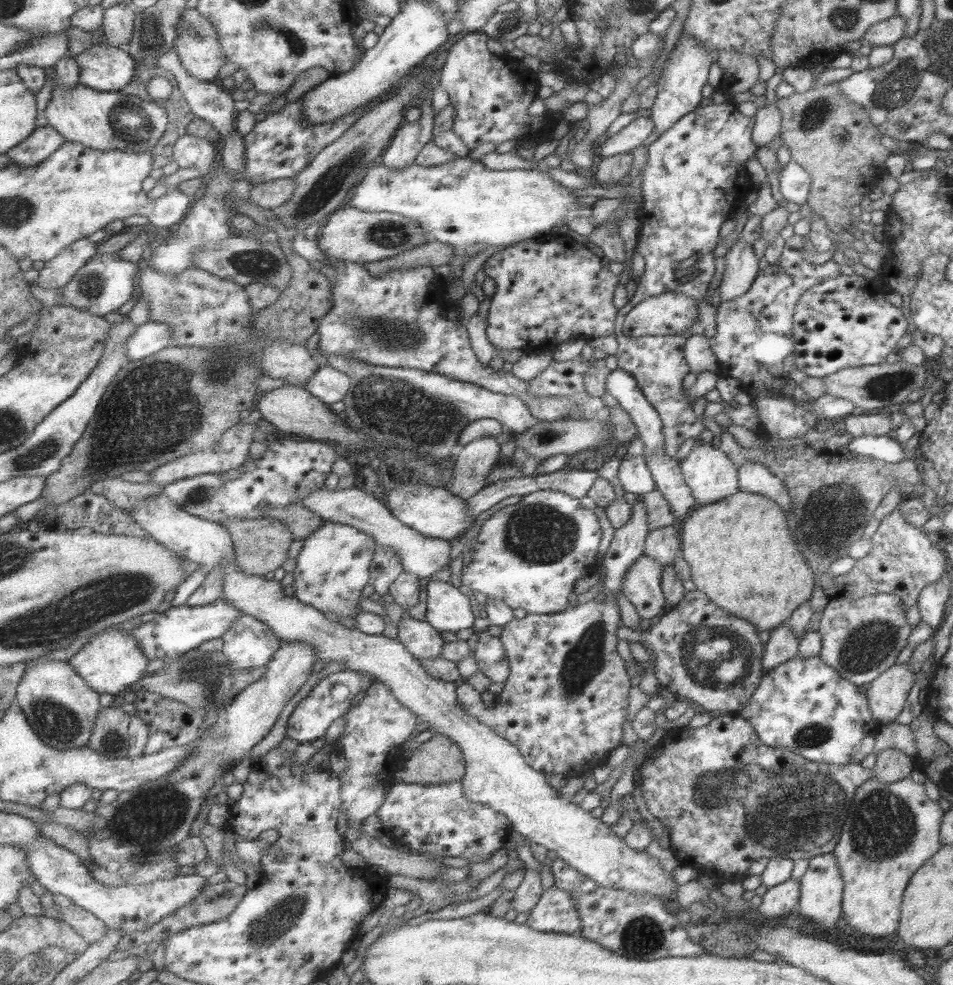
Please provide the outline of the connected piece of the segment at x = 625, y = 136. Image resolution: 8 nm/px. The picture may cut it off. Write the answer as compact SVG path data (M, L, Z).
M639 116L630 124L627 124L618 134L603 138L600 141L597 152L602 157L630 153L642 142L654 133L654 121L650 117Z

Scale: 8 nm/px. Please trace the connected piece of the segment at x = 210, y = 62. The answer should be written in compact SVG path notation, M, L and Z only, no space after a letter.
M197 7L186 11L175 48L190 74L200 80L218 81L222 66L228 62L218 29Z

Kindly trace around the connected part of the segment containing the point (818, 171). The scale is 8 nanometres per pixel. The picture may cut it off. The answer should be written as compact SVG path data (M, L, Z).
M838 83L816 84L802 94L796 92L786 97L778 97L777 106L782 116L781 138L783 144L791 152L791 160L798 162L812 178L811 192L808 205L826 221L826 228L833 233L845 234L852 224L852 208L868 196L877 187L884 172L887 171L885 162L892 151L884 145L885 139L874 122L870 120L868 112L844 96L838 88Z

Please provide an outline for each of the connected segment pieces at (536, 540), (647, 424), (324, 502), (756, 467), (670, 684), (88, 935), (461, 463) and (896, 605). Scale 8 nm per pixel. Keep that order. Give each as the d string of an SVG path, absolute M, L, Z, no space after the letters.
M539 490L538 492L533 492L532 494L526 495L523 499L514 505L510 505L496 511L484 524L478 537L478 543L476 544L474 560L466 565L463 571L463 584L468 585L473 590L480 591L487 595L489 598L502 598L506 600L510 606L514 608L524 608L528 610L530 615L554 615L556 613L561 613L572 605L570 598L572 598L572 591L577 590L578 581L582 579L586 574L592 574L590 568L594 568L596 564L596 554L598 554L598 546L600 544L600 538L604 534L600 530L600 525L598 524L597 514L594 514L592 510L588 508L582 508L582 500L576 498L567 492L560 492L558 490Z
M618 367L609 372L606 388L608 393L616 398L618 406L626 410L637 426L638 437L643 440L645 446L643 457L646 459L648 456L665 452L662 419L638 387L634 375Z
M351 487L349 489L320 488L314 490L308 498L302 500L302 504L322 515L326 520L352 524L376 537L379 546L392 546L400 552L406 572L412 572L421 576L426 582L436 572L444 570L444 566L450 568L452 559L453 541L432 538L420 531L408 526L395 515L395 512L387 505L382 496L368 492L367 489Z
M748 462L748 464L742 464L736 469L738 469L740 491L768 496L786 513L790 508L793 508L788 489L768 466L764 466L762 462Z
M698 589L694 591L686 591L684 598L678 603L676 608L666 610L666 612L657 618L648 629L642 630L641 633L630 627L626 627L625 625L622 625L622 628L618 628L618 637L620 637L620 639L640 641L646 650L649 649L652 651L652 654L655 656L654 666L656 677L660 684L667 687L668 691L672 692L674 696L686 698L686 701L688 699L692 701L692 703L700 705L709 714L738 713L744 709L744 706L747 706L750 703L750 700L753 698L754 691L756 691L756 688L758 688L763 678L764 664L762 664L762 655L764 655L765 643L760 640L758 634L759 630L756 626L754 626L754 624L752 624L752 622L738 618L738 616L732 616L732 614L728 614L726 610L718 608L718 606L716 606L716 604L714 604L714 602L712 602L706 594L704 594L704 592L700 592Z
M73 904L62 908L55 905L54 908L61 911L60 918L69 922L90 945L104 941L110 931L109 926L98 915L80 905Z
M494 436L476 440L458 452L455 476L449 479L448 489L461 498L472 498L491 484L492 470L498 466L502 458L502 439Z
M872 594L858 600L831 598L820 619L818 632L822 636L822 648L819 657L857 686L872 683L893 666L900 651L908 645L914 627L908 623L906 612L906 606L894 594Z

